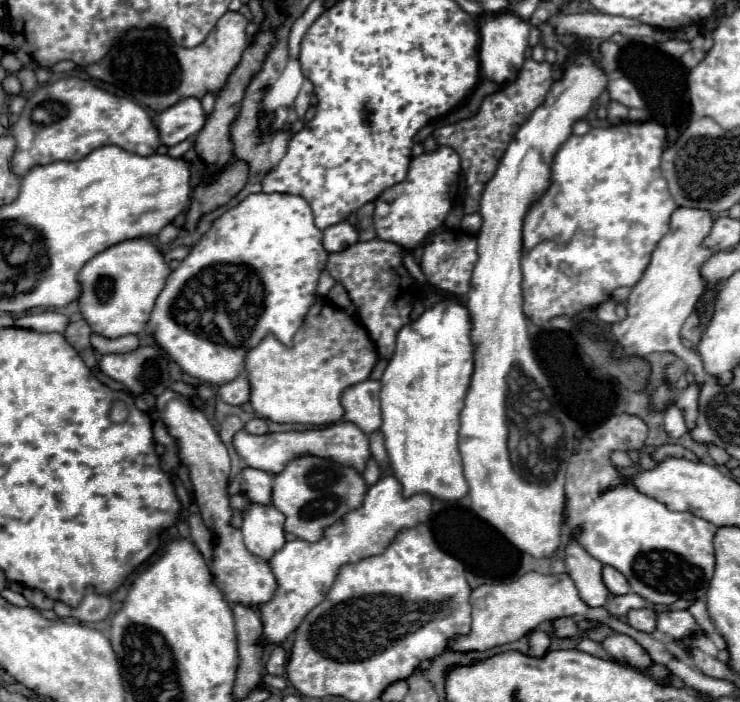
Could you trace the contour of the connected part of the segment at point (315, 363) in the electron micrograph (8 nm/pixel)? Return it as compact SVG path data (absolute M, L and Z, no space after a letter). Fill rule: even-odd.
M316 303L300 331L294 345L286 347L276 337L268 335L246 355L246 371L250 375L250 403L258 417L276 423L302 423L302 425L328 425L344 417L340 395L344 387L362 383L370 377L378 353L364 327L344 311ZM328 335L354 335L354 337L328 337Z

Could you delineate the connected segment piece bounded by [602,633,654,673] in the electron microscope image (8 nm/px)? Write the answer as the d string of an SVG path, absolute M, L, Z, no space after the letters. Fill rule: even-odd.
M614 633L614 635L610 635L610 637L602 643L602 647L604 647L616 661L628 663L630 667L638 669L640 673L648 673L648 669L654 665L654 661L652 661L652 657L648 655L648 651L646 651L642 645L638 645L638 643L636 643L632 637L628 637L628 635L618 635L618 633Z

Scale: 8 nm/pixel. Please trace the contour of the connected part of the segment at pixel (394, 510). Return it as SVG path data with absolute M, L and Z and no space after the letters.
M386 475L366 491L362 507L350 511L340 523L328 527L318 543L304 539L288 541L284 549L268 561L276 575L278 589L274 597L258 609L264 623L264 641L282 643L302 623L304 615L308 615L308 611L312 611L324 595L328 595L332 583L336 581L336 571L340 571L344 563L358 563L360 559L380 555L402 529L424 523L430 517L430 509L432 497L414 495L404 499L402 485L392 475Z

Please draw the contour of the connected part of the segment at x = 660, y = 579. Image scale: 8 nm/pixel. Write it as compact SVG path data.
M630 413L614 415L600 427L588 431L580 447L572 453L572 461L566 471L566 507L564 507L564 525L572 531L576 523L584 527L580 531L580 545L602 565L610 565L626 575L634 593L642 595L650 603L674 603L676 599L704 599L708 593L710 579L714 575L714 547L712 539L716 535L716 525L708 523L692 513L670 511L664 503L636 491L636 487L628 481L620 483L620 487L612 487L616 479L620 479L620 471L612 465L612 451L640 451L648 437L648 425Z

